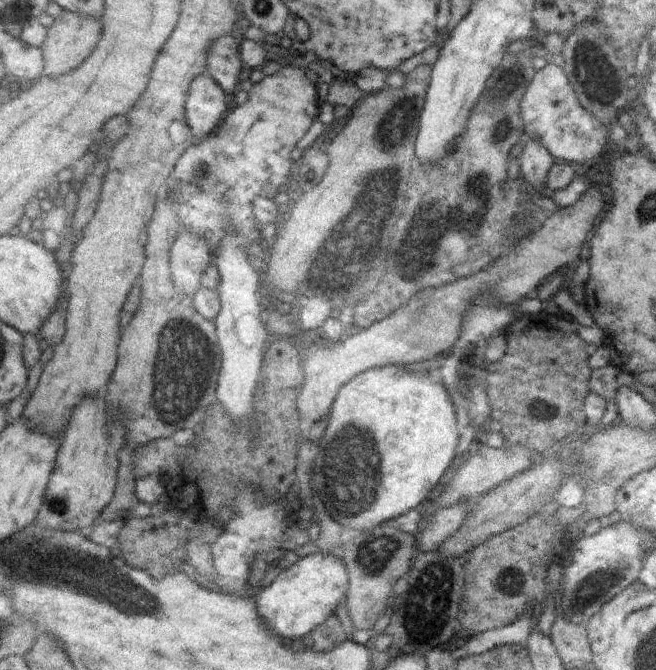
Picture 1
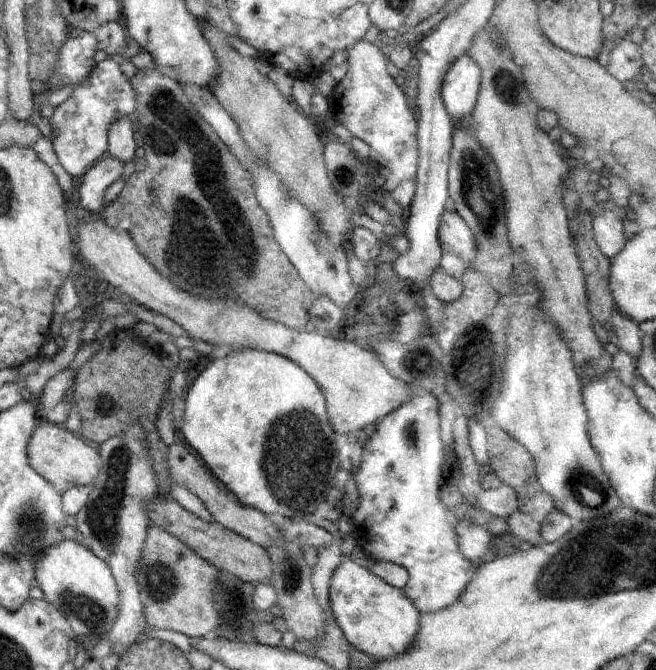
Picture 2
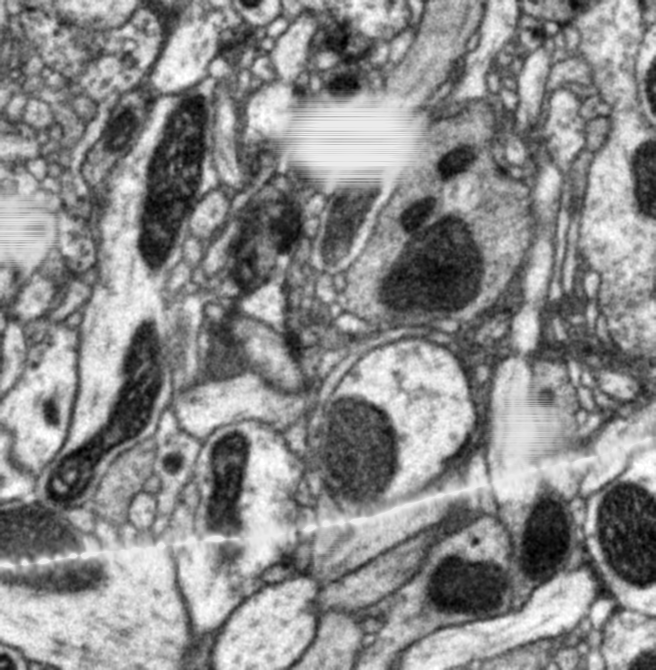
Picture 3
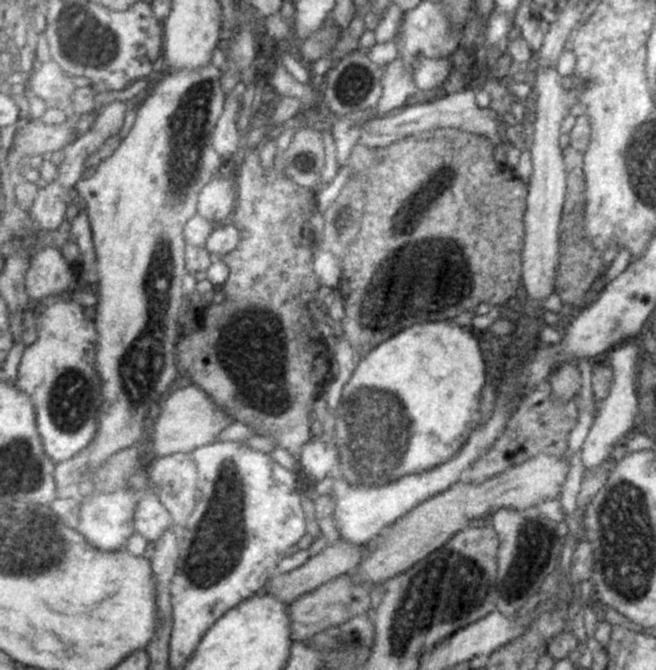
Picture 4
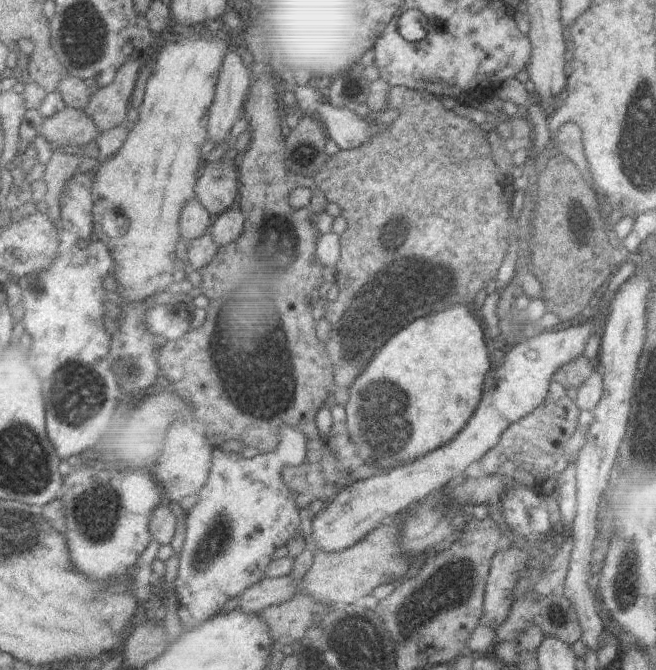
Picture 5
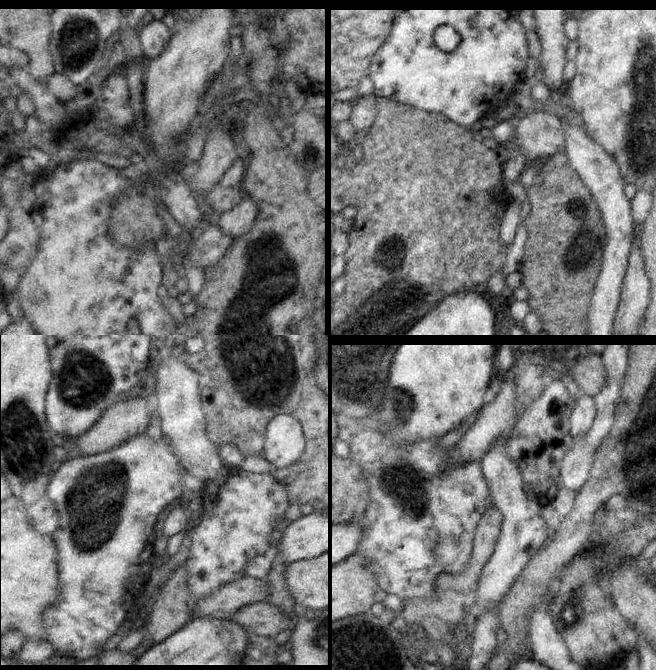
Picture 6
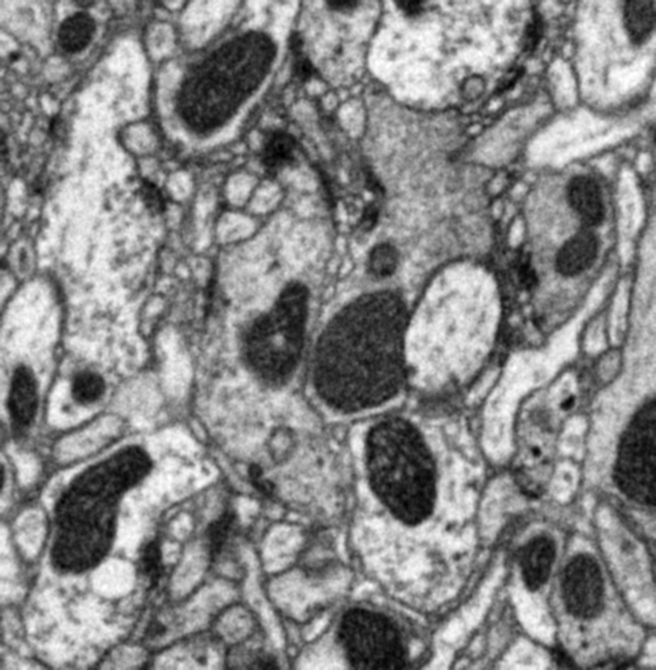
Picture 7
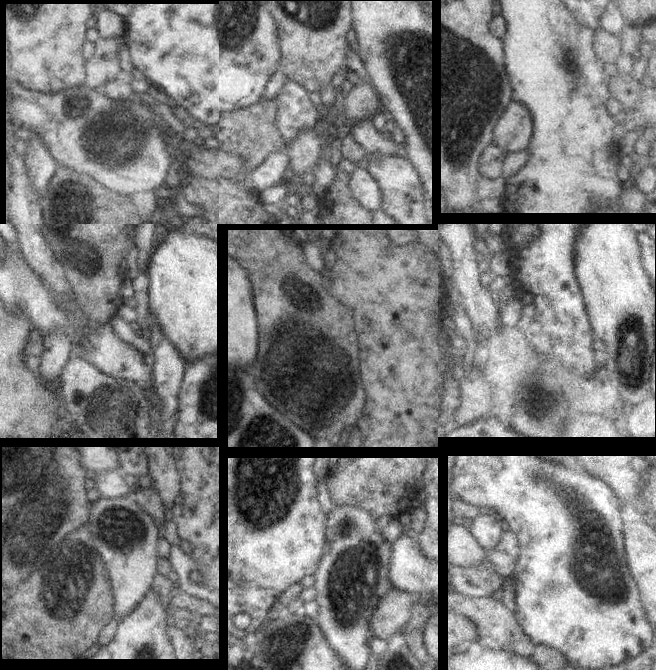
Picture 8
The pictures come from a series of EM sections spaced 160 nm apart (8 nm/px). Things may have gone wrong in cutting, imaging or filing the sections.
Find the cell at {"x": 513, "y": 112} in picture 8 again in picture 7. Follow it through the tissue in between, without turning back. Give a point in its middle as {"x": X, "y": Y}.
{"x": 141, "y": 140}

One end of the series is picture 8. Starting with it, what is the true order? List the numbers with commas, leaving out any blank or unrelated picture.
8, 7, 6, 5, 4, 3, 2, 1

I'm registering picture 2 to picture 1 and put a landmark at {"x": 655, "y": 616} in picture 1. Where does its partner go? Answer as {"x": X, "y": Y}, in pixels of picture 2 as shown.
{"x": 0, "y": 616}

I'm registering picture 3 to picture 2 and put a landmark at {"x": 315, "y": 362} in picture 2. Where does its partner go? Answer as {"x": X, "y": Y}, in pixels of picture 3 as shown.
{"x": 335, "y": 363}

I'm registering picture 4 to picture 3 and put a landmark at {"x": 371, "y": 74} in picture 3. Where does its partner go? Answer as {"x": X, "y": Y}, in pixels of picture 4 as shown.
{"x": 376, "y": 73}

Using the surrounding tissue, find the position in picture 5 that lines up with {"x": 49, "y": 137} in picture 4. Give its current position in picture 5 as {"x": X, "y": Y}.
{"x": 49, "y": 137}

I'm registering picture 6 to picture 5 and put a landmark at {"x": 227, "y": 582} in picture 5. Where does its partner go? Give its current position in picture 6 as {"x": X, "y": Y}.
{"x": 228, "y": 576}

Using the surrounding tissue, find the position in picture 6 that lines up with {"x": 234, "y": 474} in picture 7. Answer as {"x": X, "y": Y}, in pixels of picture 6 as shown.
{"x": 235, "y": 468}

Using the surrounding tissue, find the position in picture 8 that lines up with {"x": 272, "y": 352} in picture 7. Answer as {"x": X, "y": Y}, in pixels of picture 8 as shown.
{"x": 391, "y": 358}

